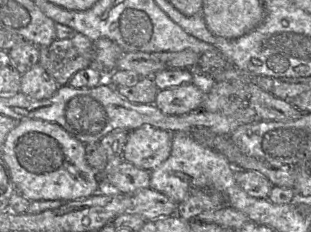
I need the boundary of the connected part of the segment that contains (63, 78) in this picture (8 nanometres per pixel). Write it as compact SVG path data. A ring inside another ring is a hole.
M76 34L70 39L55 40L50 45L39 48L39 64L57 82L67 85L71 77L80 70L90 67L94 60L93 41L83 34Z

